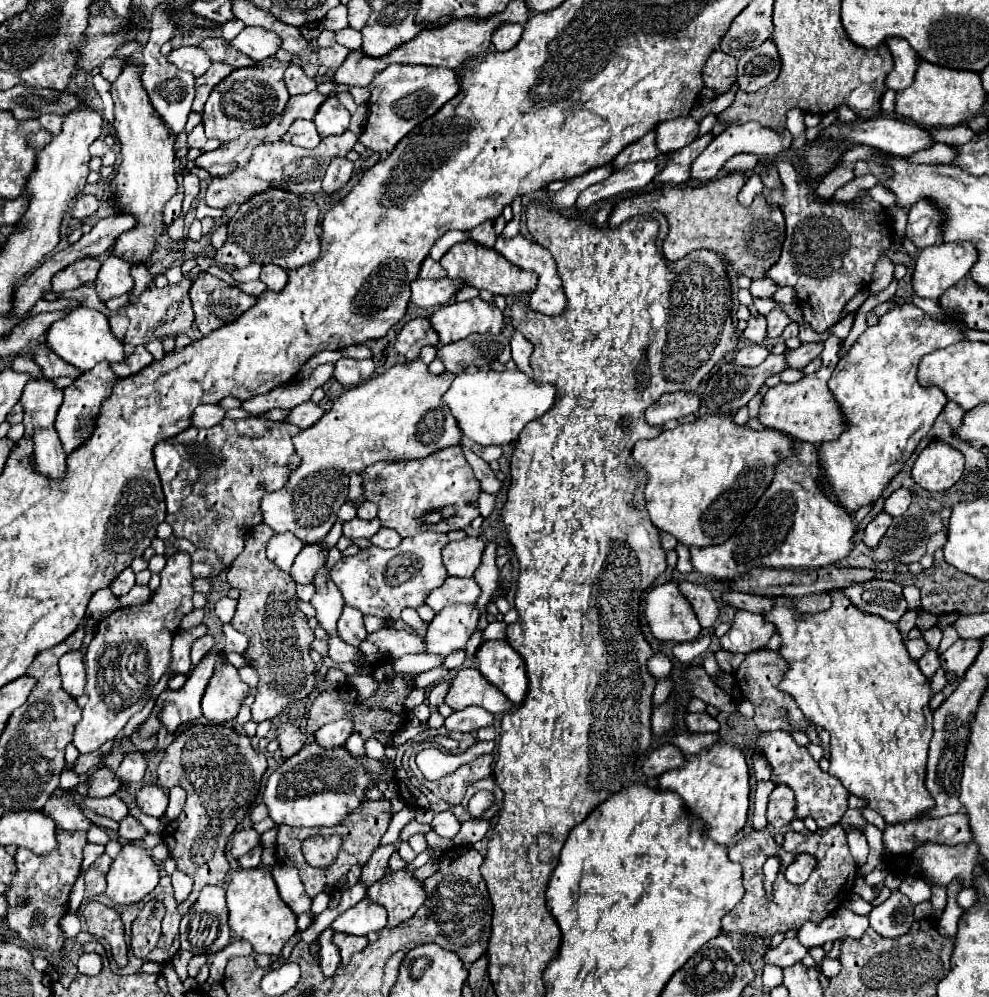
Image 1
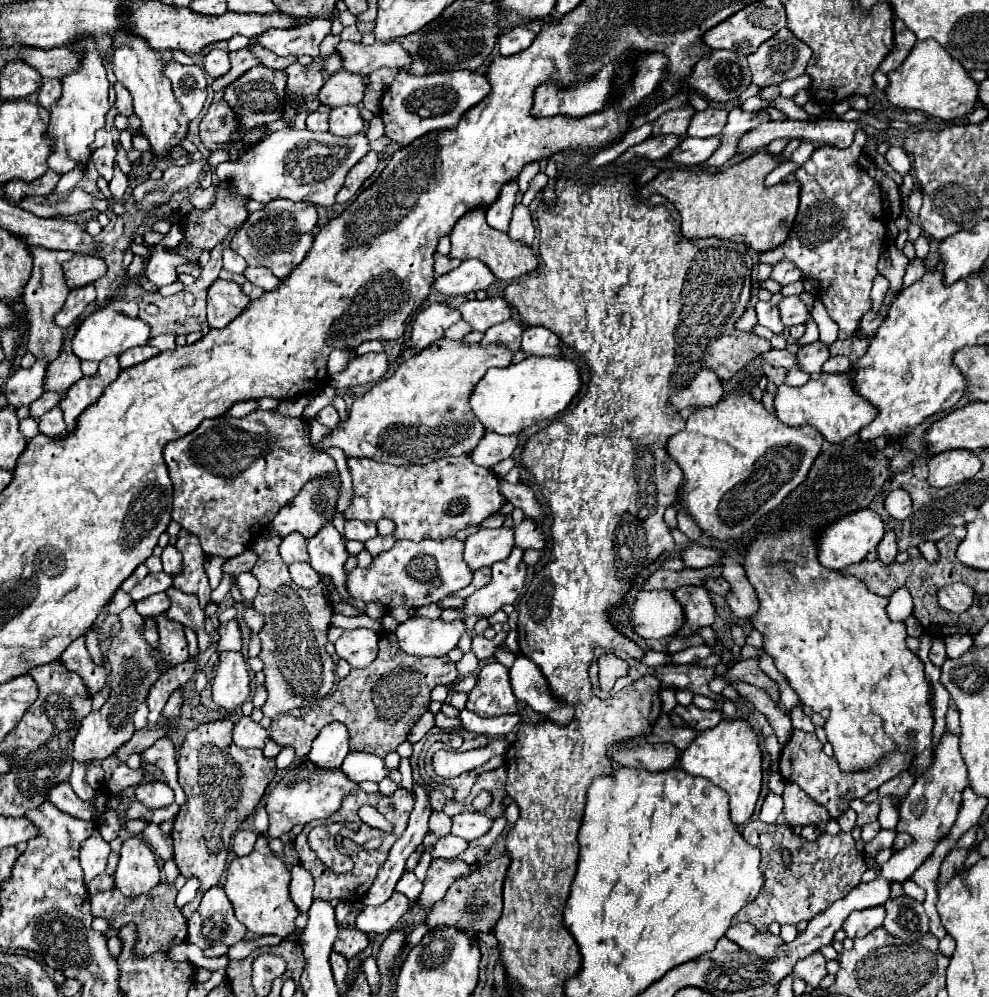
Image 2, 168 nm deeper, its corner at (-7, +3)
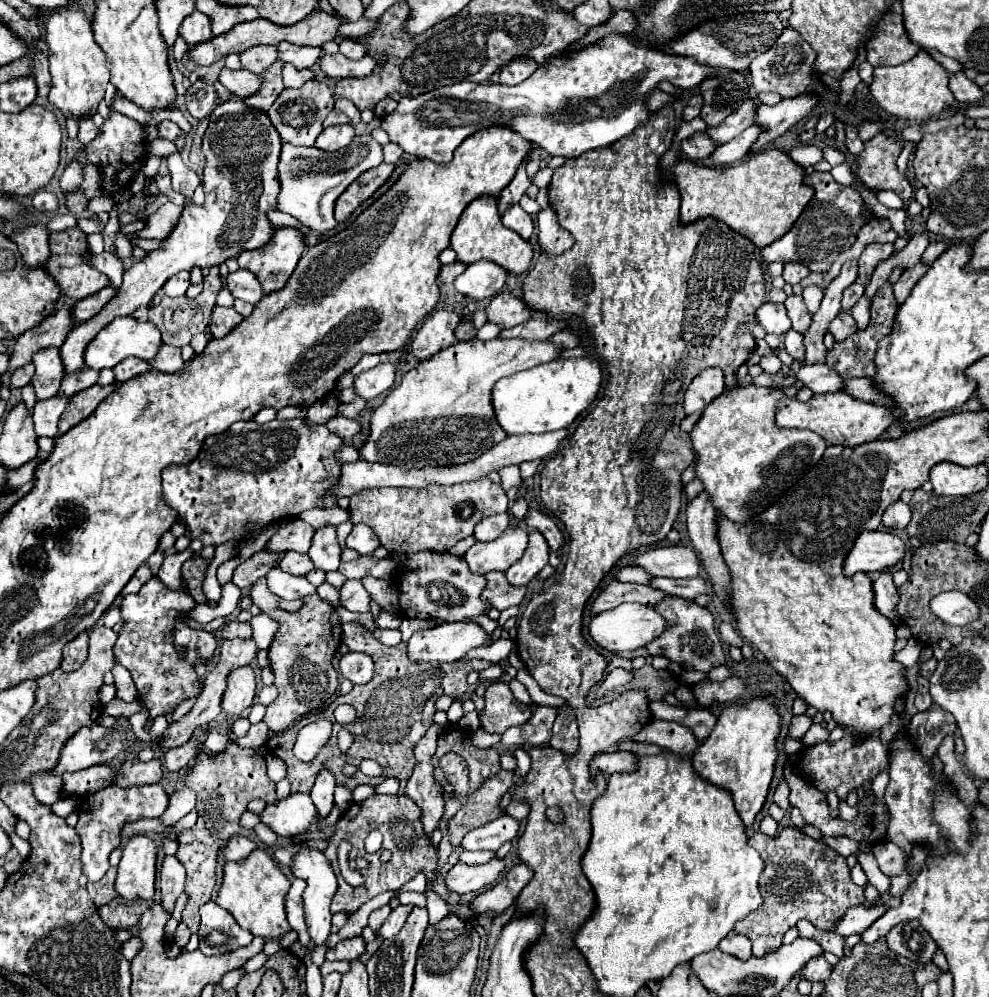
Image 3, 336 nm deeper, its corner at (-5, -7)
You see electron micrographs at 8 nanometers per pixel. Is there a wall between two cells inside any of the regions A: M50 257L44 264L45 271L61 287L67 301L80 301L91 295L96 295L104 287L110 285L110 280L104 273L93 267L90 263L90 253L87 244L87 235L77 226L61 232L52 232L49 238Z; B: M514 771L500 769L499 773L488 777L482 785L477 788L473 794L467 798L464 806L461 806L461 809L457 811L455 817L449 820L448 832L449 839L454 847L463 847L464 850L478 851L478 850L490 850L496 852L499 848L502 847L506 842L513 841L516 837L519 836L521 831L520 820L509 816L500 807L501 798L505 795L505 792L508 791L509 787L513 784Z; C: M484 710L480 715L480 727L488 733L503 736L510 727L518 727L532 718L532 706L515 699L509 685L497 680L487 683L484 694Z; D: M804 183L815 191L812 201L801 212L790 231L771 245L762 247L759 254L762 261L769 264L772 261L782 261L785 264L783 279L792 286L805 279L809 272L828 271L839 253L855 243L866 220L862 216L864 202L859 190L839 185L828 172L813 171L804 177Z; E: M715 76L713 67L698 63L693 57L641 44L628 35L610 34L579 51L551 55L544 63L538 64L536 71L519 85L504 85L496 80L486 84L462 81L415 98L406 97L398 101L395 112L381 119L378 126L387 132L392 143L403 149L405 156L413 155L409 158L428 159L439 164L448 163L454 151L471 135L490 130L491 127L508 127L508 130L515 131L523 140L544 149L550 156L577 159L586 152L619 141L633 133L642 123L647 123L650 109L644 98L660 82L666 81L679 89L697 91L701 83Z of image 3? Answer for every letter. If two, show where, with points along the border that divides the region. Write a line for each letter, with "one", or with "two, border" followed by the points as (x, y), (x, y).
A: one
B: two, border (504, 813), (472, 829), (462, 839), (460, 844)
C: one
D: two, border (785, 264), (791, 260), (800, 261), (810, 271)
E: one

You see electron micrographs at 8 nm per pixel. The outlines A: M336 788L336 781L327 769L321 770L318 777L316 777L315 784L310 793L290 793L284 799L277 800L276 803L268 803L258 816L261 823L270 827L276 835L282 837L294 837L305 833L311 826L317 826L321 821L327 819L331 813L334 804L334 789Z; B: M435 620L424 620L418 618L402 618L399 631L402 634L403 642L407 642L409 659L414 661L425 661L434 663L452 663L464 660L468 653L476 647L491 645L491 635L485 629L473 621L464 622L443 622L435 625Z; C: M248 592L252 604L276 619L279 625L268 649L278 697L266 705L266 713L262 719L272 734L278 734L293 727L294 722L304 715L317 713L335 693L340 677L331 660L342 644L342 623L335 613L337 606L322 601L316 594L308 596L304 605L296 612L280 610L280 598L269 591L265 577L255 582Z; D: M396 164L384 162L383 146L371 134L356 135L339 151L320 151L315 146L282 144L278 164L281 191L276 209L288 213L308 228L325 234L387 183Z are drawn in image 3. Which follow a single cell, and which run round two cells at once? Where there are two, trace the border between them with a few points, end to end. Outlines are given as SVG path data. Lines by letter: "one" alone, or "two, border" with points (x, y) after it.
A: two, border (308, 793), (315, 807), (313, 825)
B: two, border (436, 626), (417, 630), (407, 642)
C: one
D: two, border (384, 162), (380, 162), (376, 166), (365, 170), (334, 201), (333, 215), (338, 222)

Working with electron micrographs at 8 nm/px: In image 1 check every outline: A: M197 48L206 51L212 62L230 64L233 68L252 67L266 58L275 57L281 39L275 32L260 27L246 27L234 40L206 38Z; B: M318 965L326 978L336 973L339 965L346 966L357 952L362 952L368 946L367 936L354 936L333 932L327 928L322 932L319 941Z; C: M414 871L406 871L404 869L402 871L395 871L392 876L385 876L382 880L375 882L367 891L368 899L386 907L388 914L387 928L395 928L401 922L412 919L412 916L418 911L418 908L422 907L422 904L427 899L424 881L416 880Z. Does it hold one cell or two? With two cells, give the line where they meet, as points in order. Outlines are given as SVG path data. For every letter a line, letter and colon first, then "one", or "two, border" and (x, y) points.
A: two, border (229, 41), (233, 47), (257, 62)
B: two, border (333, 932), (330, 941), (339, 952), (341, 964)
C: one

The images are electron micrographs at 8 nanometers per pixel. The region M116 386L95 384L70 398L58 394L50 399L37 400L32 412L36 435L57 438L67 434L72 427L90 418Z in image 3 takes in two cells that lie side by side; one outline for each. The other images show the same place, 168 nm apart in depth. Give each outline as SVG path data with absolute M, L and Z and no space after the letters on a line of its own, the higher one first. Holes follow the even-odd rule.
M95 384L70 397L67 410L64 411L62 419L58 423L58 436L67 434L72 427L76 427L78 423L90 418L94 411L98 410L99 404L113 393L116 386L117 384L105 387Z
M55 395L50 399L37 400L32 412L32 419L37 436L57 438L58 423L67 410L70 398Z

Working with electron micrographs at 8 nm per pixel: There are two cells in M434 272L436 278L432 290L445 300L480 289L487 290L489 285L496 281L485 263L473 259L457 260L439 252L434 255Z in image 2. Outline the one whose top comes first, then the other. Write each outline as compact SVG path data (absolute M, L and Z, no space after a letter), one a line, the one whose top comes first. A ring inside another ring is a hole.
M436 252L436 255L434 255L434 272L436 276L445 275L452 269L459 267L461 262L462 260L457 260L451 256L443 256Z
M464 259L456 269L452 269L445 275L436 276L432 290L447 300L467 295L472 291L487 290L494 281L496 279L485 263Z

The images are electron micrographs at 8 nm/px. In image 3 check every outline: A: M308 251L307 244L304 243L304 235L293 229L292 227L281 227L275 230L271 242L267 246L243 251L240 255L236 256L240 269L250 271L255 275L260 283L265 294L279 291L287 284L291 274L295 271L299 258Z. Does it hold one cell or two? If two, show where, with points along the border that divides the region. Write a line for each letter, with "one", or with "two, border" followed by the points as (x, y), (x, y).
A: one

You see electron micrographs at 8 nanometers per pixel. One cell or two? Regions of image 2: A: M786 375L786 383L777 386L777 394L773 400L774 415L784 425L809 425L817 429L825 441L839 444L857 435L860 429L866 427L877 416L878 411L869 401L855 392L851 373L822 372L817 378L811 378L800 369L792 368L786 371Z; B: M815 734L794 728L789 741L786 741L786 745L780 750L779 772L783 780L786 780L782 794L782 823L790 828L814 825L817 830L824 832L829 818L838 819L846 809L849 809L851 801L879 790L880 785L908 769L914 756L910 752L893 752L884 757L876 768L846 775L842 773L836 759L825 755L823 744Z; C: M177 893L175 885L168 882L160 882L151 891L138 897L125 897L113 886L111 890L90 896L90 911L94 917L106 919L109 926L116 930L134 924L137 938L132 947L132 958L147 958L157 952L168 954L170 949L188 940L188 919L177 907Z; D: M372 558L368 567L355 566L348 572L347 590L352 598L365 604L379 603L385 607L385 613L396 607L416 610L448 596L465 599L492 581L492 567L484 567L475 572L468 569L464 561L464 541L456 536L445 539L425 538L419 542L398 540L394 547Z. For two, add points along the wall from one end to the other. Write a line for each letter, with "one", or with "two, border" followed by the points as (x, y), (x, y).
A: two, border (811, 378), (802, 385), (785, 383)
B: two, border (786, 782), (793, 781), (798, 784), (818, 804), (827, 810), (830, 817)
C: one
D: two, border (473, 572), (470, 581), (459, 590), (454, 590), (450, 595)

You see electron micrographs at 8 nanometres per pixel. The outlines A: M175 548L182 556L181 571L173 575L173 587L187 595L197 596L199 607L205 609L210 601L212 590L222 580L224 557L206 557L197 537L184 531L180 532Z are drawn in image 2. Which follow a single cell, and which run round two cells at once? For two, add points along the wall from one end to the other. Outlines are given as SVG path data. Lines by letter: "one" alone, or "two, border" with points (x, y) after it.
A: two, border (206, 557), (203, 566), (211, 590)

